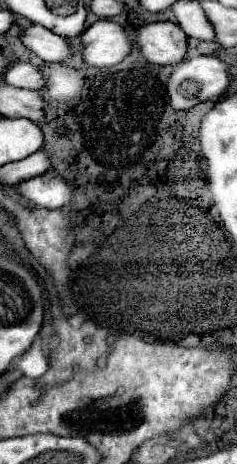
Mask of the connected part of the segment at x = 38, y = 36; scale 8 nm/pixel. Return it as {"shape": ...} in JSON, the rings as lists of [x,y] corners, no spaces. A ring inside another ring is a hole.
{"shape":[[[31,24],[29,28],[25,28],[19,34],[19,40],[27,50],[31,50],[33,54],[37,54],[47,62],[63,62],[65,56],[69,54],[69,46],[65,38],[53,34],[51,30],[39,24]]]}

